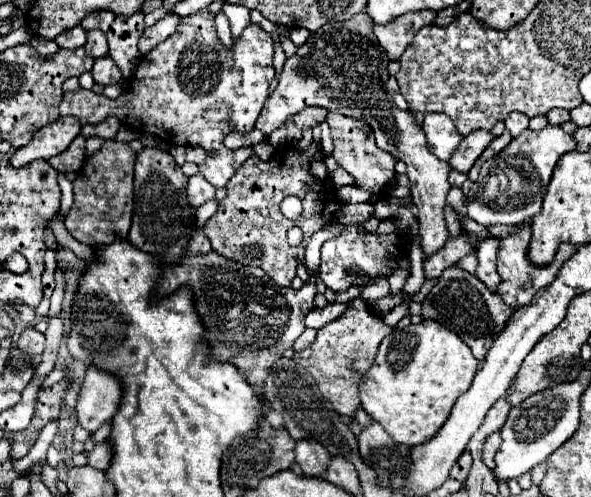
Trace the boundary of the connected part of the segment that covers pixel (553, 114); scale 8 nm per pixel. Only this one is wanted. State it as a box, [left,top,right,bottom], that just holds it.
[548,110,570,126]

